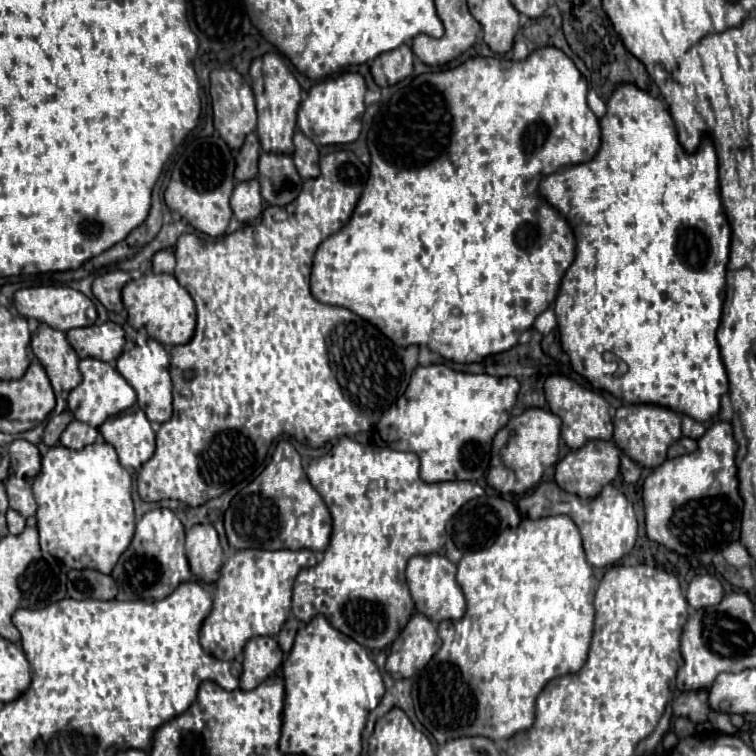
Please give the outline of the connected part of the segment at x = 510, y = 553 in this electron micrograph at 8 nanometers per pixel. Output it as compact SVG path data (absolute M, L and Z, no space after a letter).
M549 516L549 518L541 518L541 520L525 518L517 528L513 528L513 530L509 528L509 530L501 532L501 536L495 540L495 544L491 548L465 554L461 558L461 562L457 564L457 582L465 594L467 612L459 620L443 621L439 624L438 634L443 642L441 650L413 678L411 694L413 694L417 720L433 734L433 738L437 740L439 746L443 746L445 742L449 742L453 738L461 738L461 736L485 736L491 740L511 738L513 734L517 734L521 730L529 730L533 726L535 700L537 700L539 692L543 690L543 686L557 676L579 672L579 668L585 664L589 644L591 644L591 634L593 634L593 620L595 620L593 598L595 598L595 590L597 590L597 578L593 576L593 568L585 558L585 552L581 546L581 534L579 534L579 528L575 526L575 522L569 516Z

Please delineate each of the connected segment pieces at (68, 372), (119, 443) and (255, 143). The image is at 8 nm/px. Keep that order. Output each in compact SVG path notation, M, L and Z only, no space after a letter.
M39 324L39 328L31 334L31 346L33 354L43 364L53 390L69 392L81 382L81 372L77 368L79 358L67 342L65 332Z
M139 404L105 420L99 432L117 450L119 462L125 468L139 470L155 452L155 432Z
M251 132L245 138L245 144L241 148L241 152L237 154L237 168L235 168L235 178L239 182L243 180L253 180L257 176L257 160L259 160L259 138L255 132Z

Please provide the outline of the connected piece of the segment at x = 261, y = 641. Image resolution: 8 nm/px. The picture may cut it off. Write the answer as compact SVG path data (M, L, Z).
M255 636L243 650L243 674L241 688L253 690L265 678L269 678L283 662L283 652L273 636Z

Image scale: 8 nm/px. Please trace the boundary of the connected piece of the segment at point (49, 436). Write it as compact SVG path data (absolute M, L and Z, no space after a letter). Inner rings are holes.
M63 412L59 416L51 416L45 430L43 430L43 444L45 446L55 446L59 442L61 432L67 428L67 424L71 422L71 414Z

